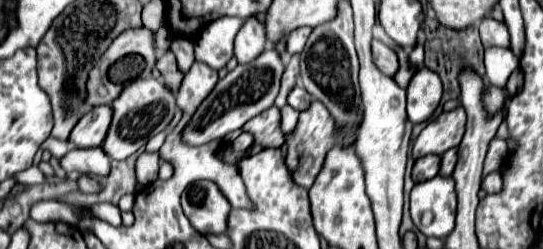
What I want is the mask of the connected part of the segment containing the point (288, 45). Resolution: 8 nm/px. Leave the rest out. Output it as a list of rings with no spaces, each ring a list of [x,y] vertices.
[[[307,26],[293,30],[293,34],[289,34],[289,38],[285,40],[285,52],[287,52],[289,56],[299,54],[299,52],[303,50],[309,34],[311,34],[311,28],[307,28]]]

